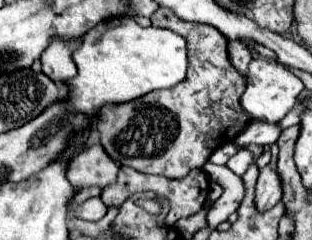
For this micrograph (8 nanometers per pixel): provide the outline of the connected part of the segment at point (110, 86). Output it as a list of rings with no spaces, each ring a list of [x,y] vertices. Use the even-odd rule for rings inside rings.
[[[130,17],[108,19],[90,29],[78,51],[74,51],[74,63],[78,75],[68,81],[68,109],[96,115],[106,103],[124,103],[136,99],[154,89],[174,87],[184,81],[188,67],[186,39],[170,29],[140,27]],[[122,53],[122,55],[110,55]],[[116,57],[116,59],[114,59]]]

